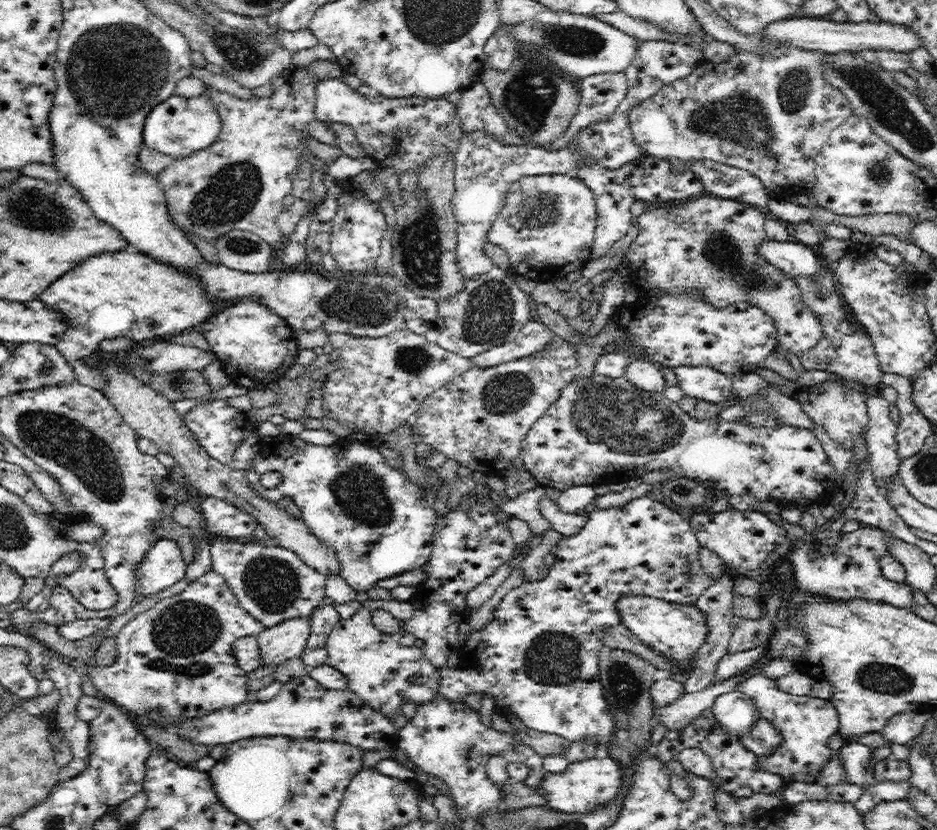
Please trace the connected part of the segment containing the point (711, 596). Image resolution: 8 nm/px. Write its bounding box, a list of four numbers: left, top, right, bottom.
[683,563,744,694]

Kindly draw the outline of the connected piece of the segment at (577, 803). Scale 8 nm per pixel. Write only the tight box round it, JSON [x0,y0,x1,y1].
[540,754,620,813]

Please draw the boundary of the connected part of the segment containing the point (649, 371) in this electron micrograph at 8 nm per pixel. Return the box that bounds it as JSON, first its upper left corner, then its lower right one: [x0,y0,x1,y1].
[624,356,665,393]

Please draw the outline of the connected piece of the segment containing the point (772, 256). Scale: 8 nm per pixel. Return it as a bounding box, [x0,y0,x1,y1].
[755,240,820,278]

